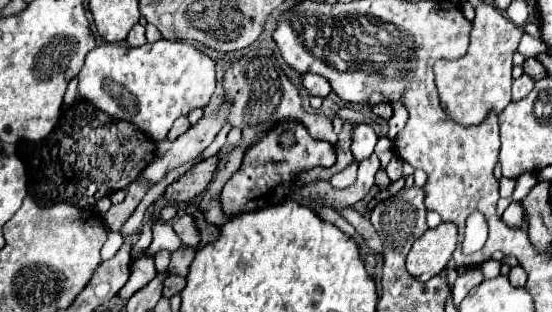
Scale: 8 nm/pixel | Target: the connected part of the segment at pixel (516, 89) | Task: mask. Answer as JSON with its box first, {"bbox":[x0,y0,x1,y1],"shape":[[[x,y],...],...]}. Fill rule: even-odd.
{"bbox":[513,74,533,102],"shape":[[[523,74],[517,80],[513,80],[513,100],[515,102],[517,100],[523,100],[531,90],[533,90],[533,80],[527,74]]]}

